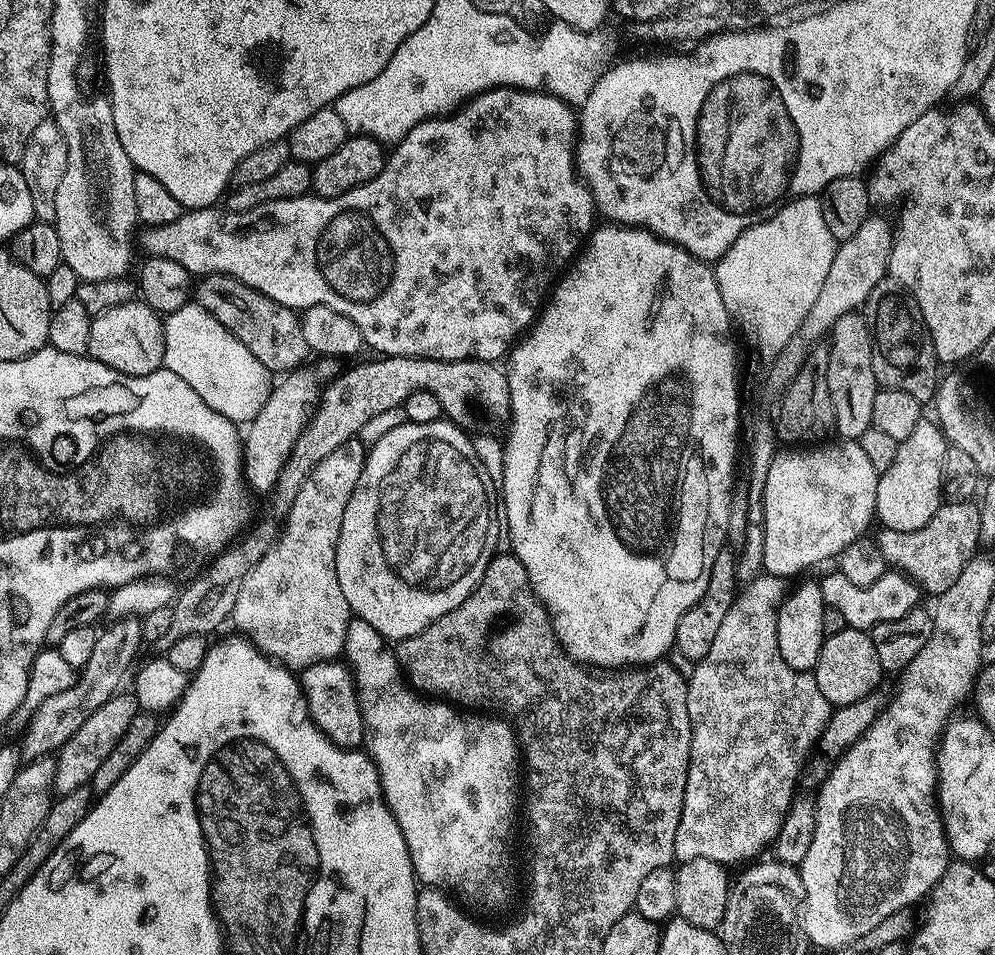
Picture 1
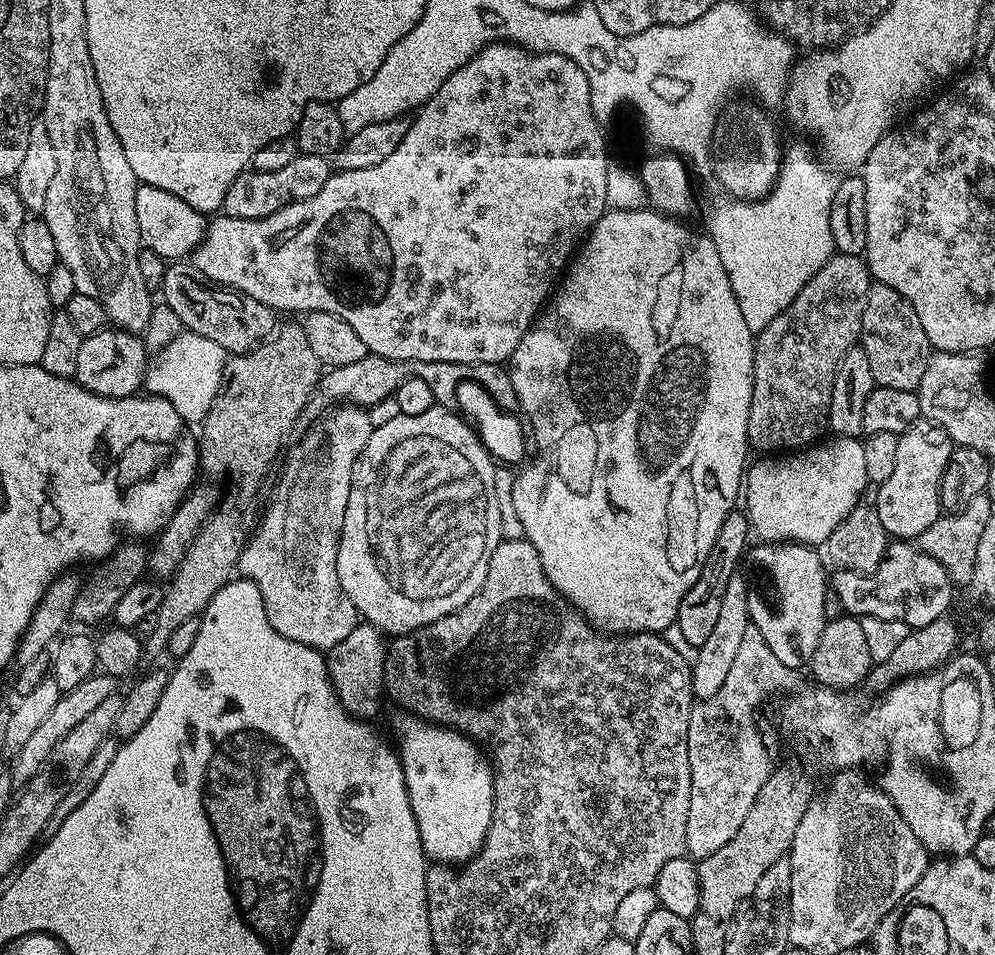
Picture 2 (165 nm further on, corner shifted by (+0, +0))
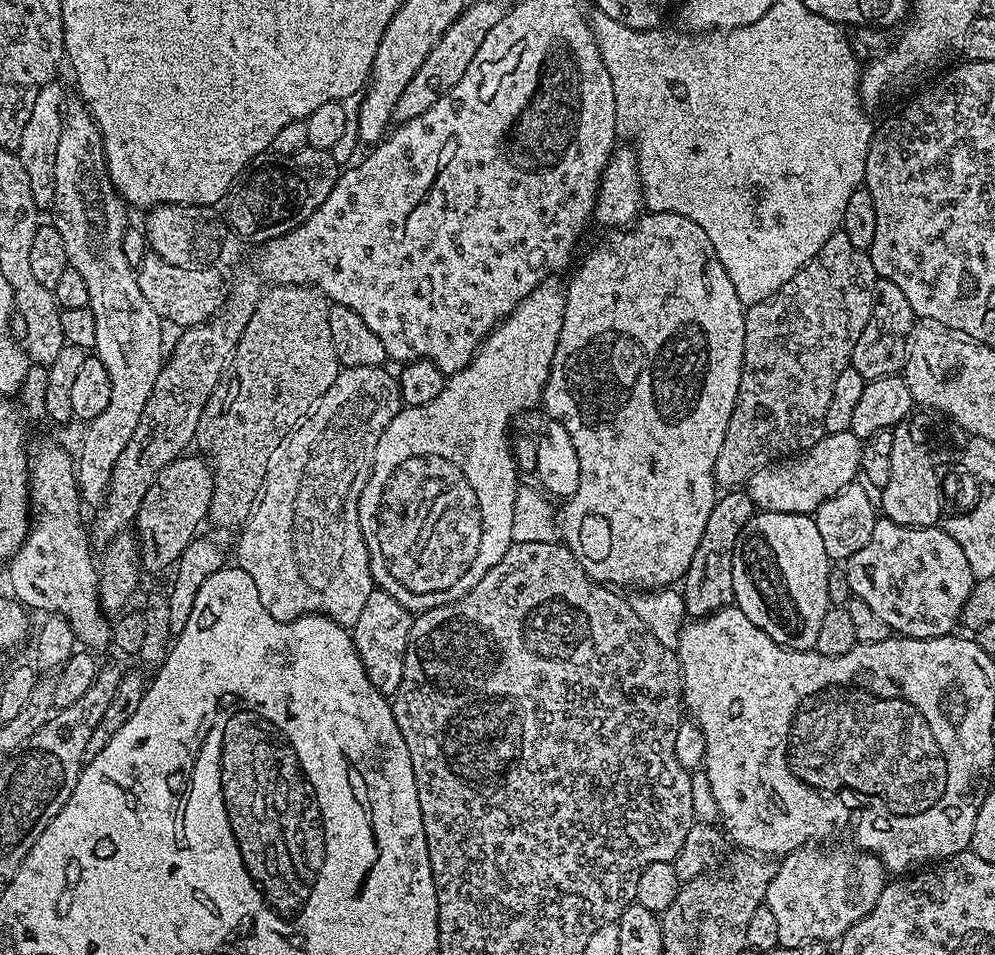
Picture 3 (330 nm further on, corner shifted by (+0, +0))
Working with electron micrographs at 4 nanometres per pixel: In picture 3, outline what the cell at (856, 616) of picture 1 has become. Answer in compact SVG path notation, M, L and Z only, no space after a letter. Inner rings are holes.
M887 518L877 519L870 542L866 542L858 554L846 561L846 571L853 597L866 602L866 606L870 606L870 610L874 610L874 614L878 614L878 618L882 618L882 622L886 622L893 633L915 640L949 635L955 629L952 627L961 623L974 583L970 562L966 562L962 546L958 546L958 542L954 542L954 538L950 538L943 527L902 526Z

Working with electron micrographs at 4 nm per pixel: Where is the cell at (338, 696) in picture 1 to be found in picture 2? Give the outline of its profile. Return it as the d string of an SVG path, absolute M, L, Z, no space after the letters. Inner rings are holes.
M367 622L357 623L356 628L350 630L350 634L346 634L346 638L342 638L342 642L338 642L338 646L328 649L326 653L328 677L332 683L332 688L336 691L341 706L358 720L375 721L375 716L380 712L380 699L385 699L386 696L384 663L386 662L387 653L385 633Z

